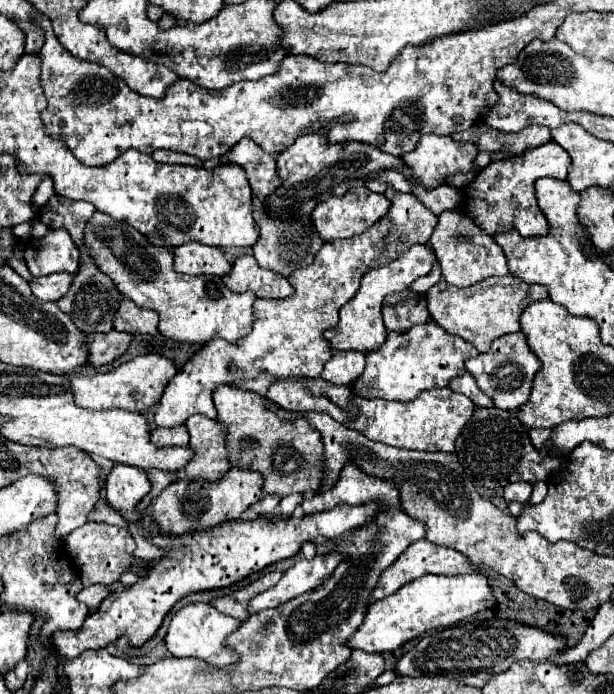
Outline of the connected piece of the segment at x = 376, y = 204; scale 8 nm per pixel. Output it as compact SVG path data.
M351 189L343 197L329 197L327 201L321 201L315 211L313 211L313 225L323 241L333 241L339 237L353 237L369 229L375 221L379 221L391 207L391 201L381 195L381 193L371 193L371 191L357 191Z

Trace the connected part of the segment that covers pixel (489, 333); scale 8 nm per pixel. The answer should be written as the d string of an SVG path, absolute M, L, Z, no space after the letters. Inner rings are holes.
M511 273L505 277L483 279L473 287L453 287L445 283L445 279L441 279L427 291L427 307L431 319L441 325L447 333L459 335L465 341L473 343L477 351L487 351L493 339L505 333L519 331L519 315L523 313L523 309L529 303L541 299L547 299L547 289L543 285L529 285Z

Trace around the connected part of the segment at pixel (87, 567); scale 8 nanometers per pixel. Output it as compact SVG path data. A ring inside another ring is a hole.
M85 523L83 527L71 531L65 537L65 547L85 587L93 583L113 585L115 581L119 581L119 575L129 571L131 565L135 563L135 555L133 555L135 541L131 533L123 527L115 527L107 523Z

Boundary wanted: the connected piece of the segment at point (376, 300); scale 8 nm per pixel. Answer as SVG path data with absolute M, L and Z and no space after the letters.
M417 243L417 245L409 247L409 251L405 251L399 259L391 261L389 265L383 265L379 269L371 269L361 279L361 289L357 291L355 299L351 299L347 305L341 307L339 323L325 331L325 339L329 339L329 343L335 351L343 351L343 349L355 349L361 353L375 351L387 337L387 329L383 325L383 317L379 313L383 299L389 293L407 291L413 281L417 281L423 275L429 275L435 263L437 263L437 257L435 257L433 249L427 243Z

